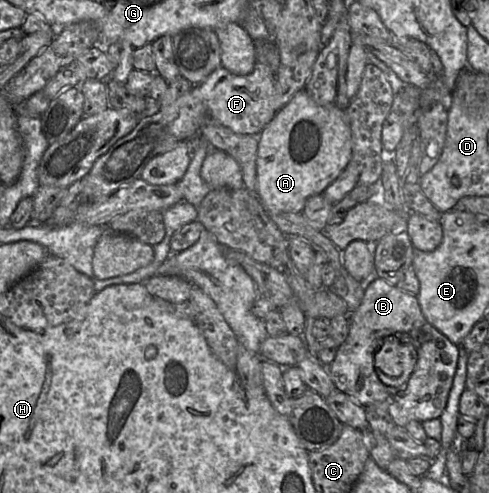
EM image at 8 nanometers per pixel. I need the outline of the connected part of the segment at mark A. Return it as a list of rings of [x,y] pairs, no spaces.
[[[305,89],[296,92],[262,129],[256,154],[257,197],[268,213],[301,212],[306,200],[322,194],[349,164],[352,138],[346,110],[336,105],[319,105]]]

